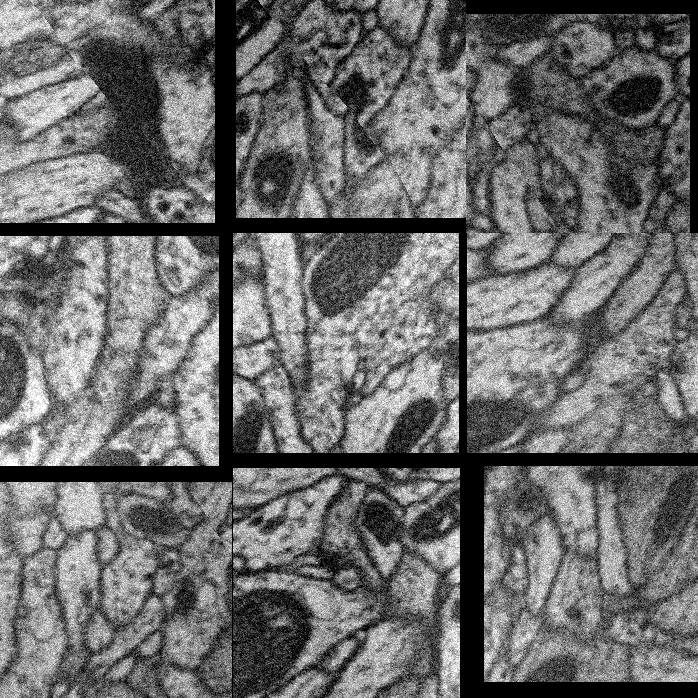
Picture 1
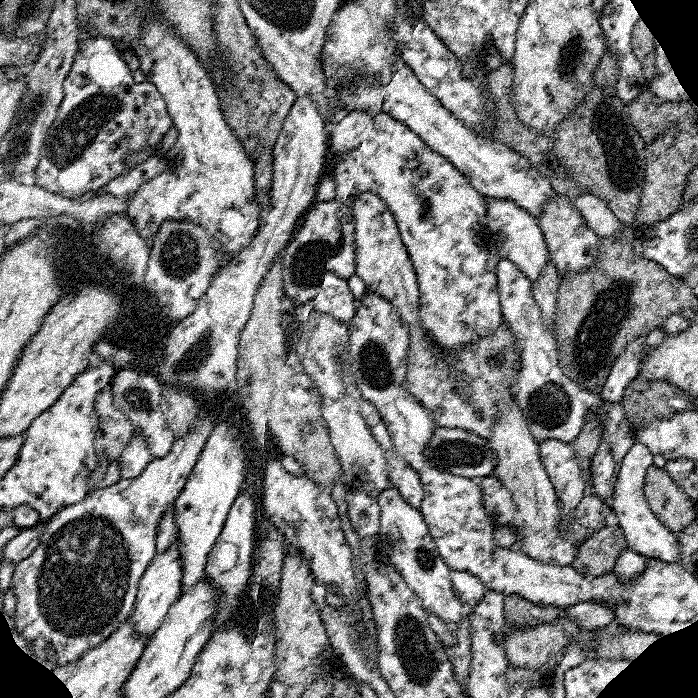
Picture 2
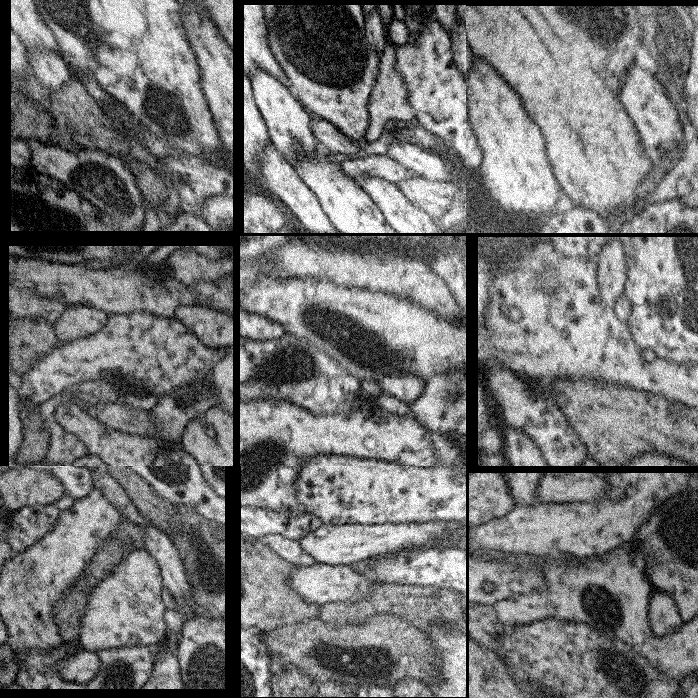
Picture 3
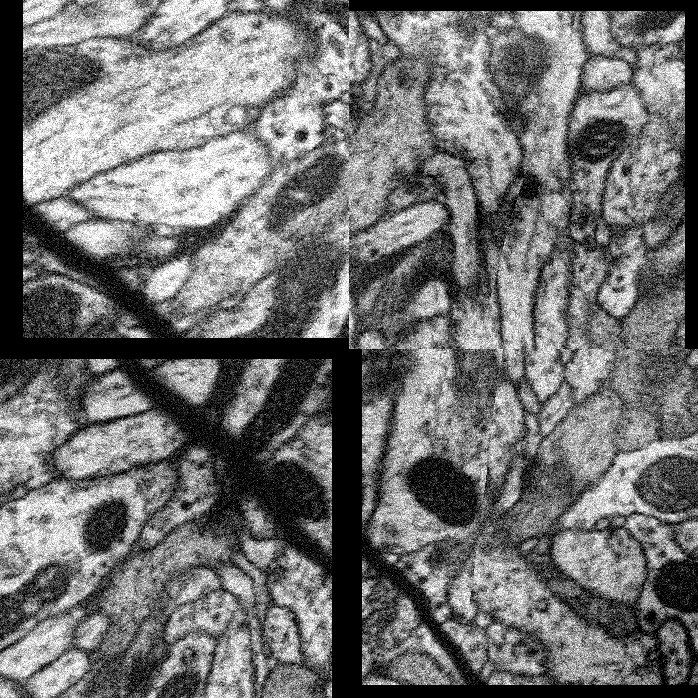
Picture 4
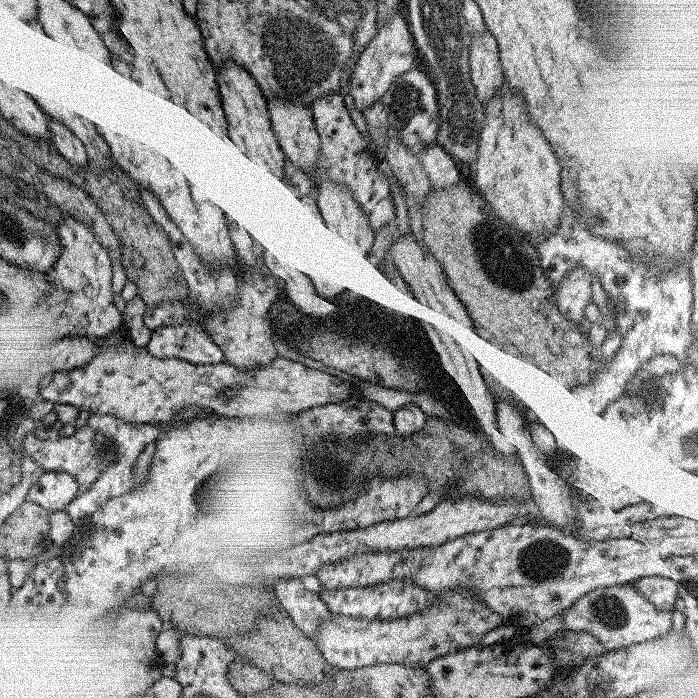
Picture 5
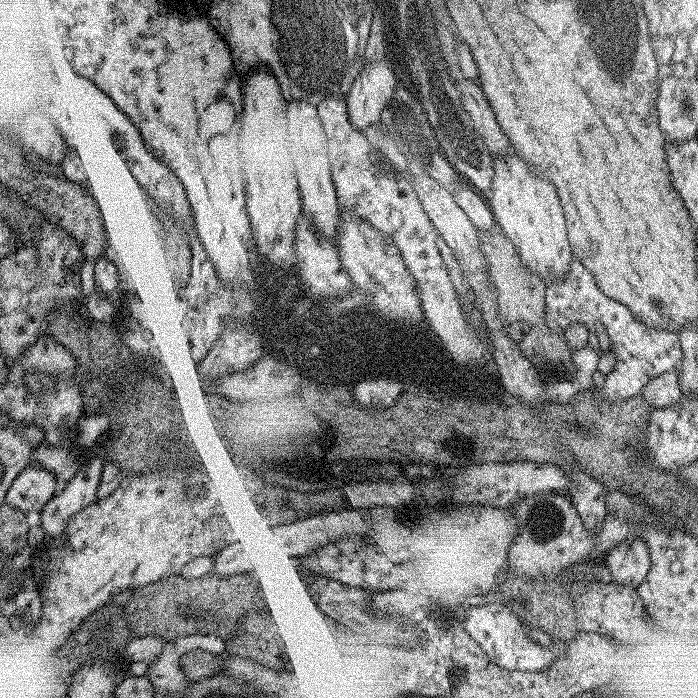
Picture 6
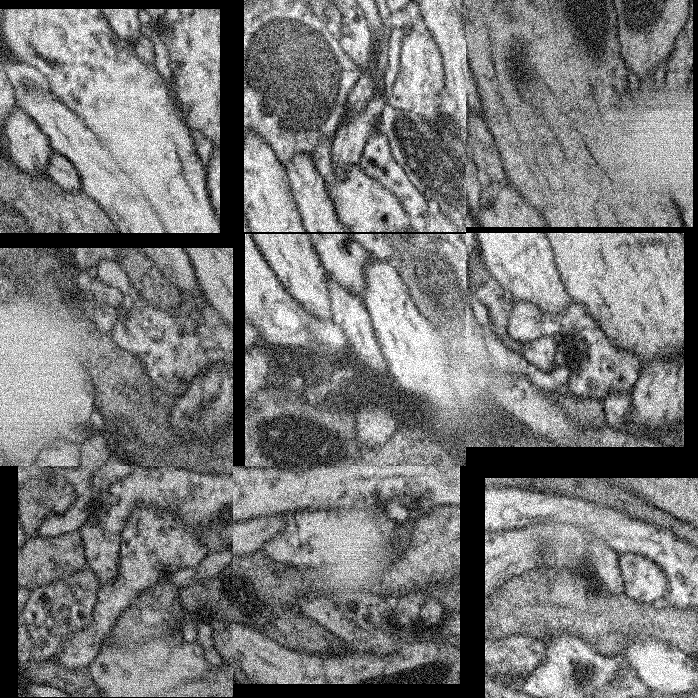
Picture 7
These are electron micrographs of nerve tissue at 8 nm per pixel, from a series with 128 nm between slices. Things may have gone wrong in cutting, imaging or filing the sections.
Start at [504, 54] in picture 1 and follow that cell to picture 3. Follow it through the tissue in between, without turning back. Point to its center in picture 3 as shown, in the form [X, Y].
[160, 545]

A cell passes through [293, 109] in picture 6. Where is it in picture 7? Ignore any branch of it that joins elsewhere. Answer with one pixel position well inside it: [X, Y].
[344, 258]

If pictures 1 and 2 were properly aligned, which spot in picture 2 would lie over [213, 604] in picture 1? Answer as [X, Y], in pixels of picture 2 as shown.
[542, 500]

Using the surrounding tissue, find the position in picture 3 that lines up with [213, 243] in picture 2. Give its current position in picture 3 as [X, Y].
[537, 312]

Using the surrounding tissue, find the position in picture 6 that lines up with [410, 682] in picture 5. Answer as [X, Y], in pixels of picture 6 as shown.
[445, 629]

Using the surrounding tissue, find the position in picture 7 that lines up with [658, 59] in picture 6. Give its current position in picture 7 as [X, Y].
[639, 53]

